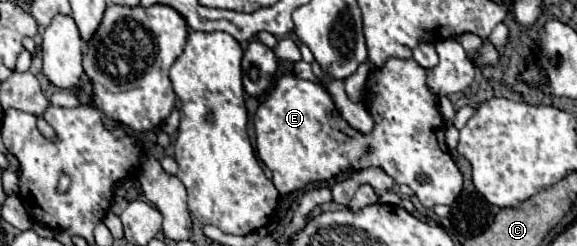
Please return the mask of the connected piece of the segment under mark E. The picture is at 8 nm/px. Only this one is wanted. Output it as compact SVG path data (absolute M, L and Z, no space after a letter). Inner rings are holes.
M388 58L382 68L370 72L364 84L364 106L374 118L374 128L372 132L364 134L352 128L342 118L336 104L332 102L330 92L324 90L320 84L302 80L296 74L284 74L276 82L274 90L264 98L254 116L256 150L266 168L270 168L272 182L278 188L278 192L290 194L312 182L328 182L342 172L376 166L382 168L396 184L408 184L426 208L434 208L436 204L454 204L462 190L462 174L456 168L444 142L446 122L438 110L438 96L426 84L426 76L428 68L414 62L414 58Z

